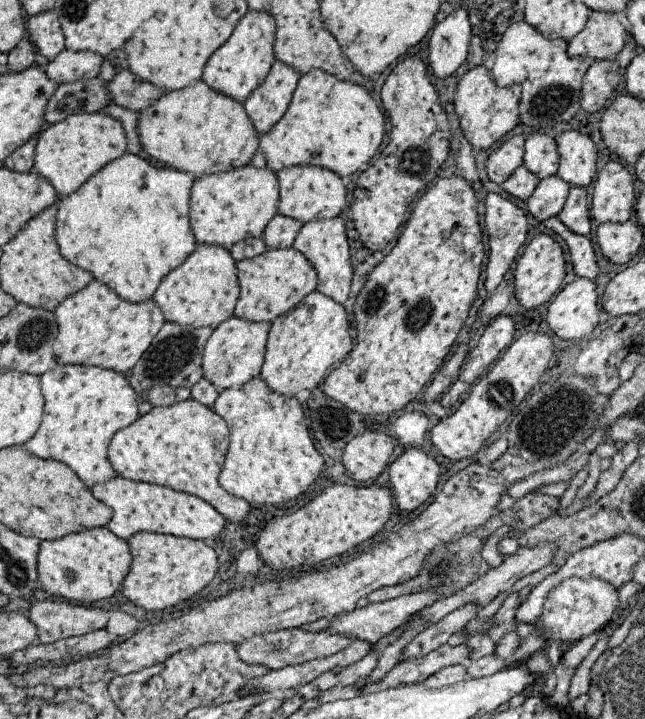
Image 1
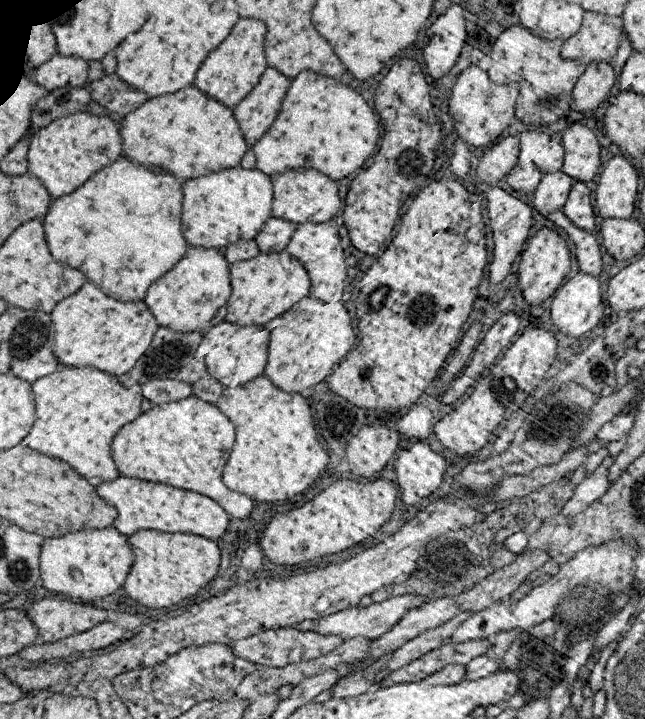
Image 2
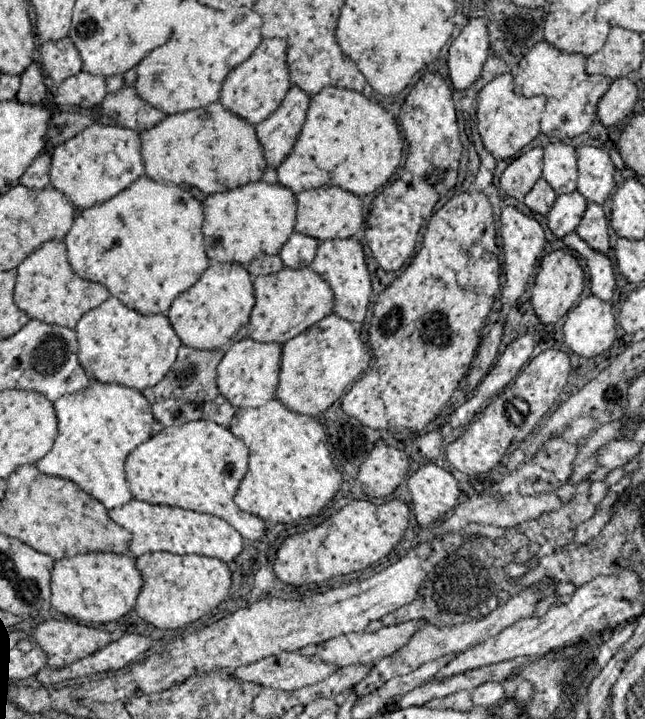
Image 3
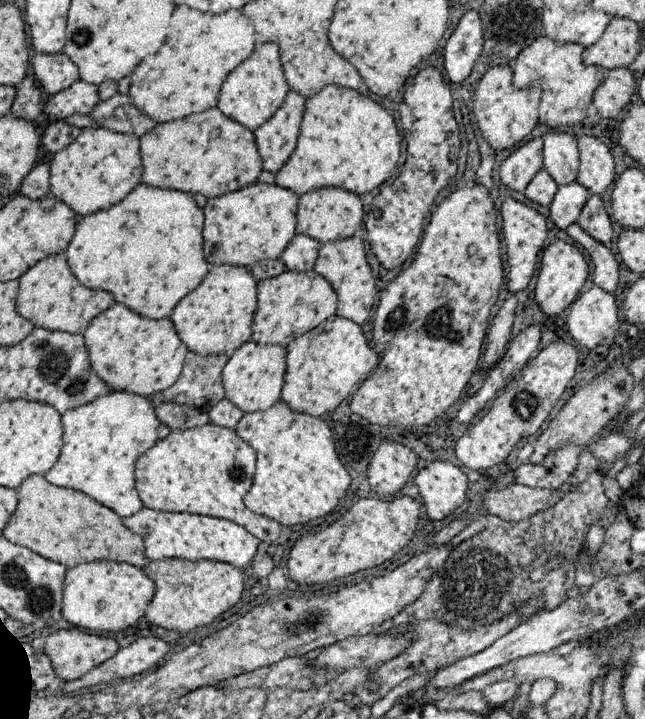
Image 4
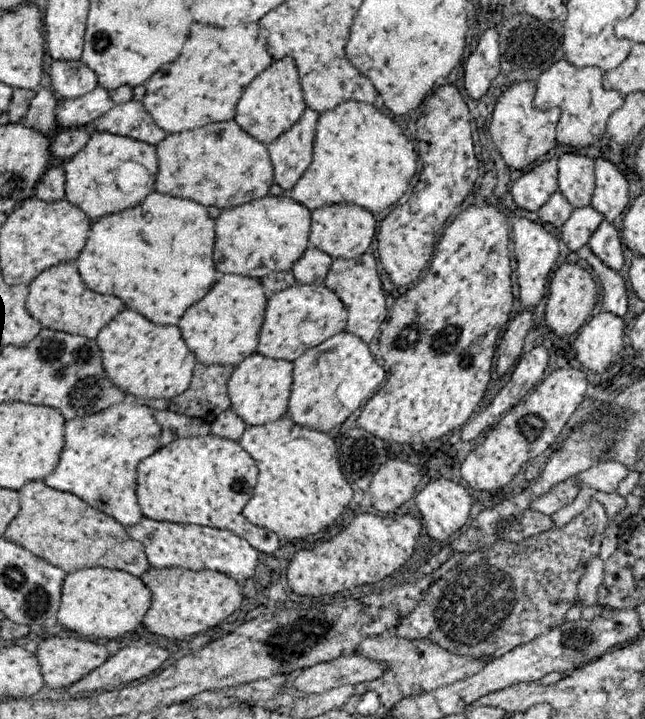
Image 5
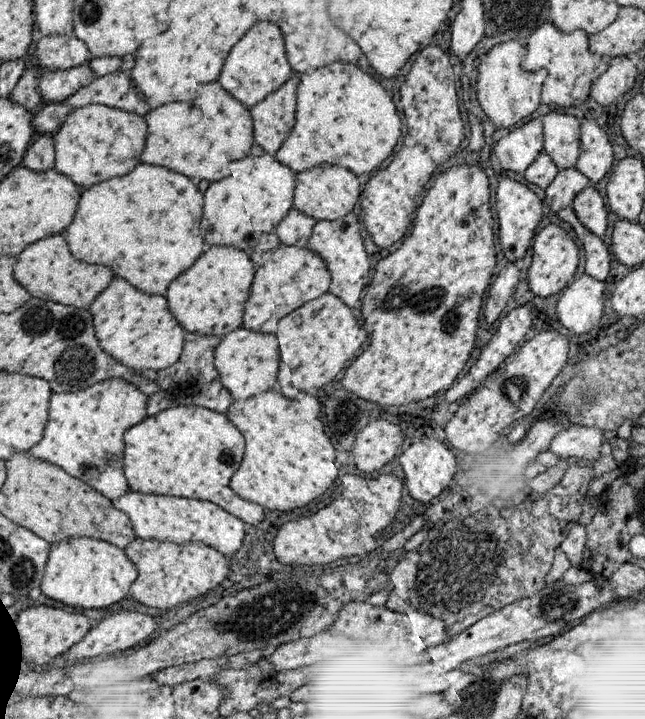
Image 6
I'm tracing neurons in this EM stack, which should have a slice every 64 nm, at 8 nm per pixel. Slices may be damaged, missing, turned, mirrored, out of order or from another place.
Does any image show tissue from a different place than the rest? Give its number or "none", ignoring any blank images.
none

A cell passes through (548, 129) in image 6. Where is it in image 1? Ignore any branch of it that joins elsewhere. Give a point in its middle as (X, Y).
(541, 152)

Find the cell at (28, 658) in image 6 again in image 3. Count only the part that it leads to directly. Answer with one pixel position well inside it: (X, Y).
(64, 642)

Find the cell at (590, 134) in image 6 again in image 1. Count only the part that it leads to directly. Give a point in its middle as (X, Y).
(577, 163)

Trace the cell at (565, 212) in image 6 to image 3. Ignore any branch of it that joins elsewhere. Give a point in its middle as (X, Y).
(602, 272)

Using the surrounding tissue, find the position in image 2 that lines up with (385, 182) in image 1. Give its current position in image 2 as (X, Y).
(380, 185)

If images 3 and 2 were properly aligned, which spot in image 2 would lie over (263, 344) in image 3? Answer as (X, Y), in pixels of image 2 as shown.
(239, 328)

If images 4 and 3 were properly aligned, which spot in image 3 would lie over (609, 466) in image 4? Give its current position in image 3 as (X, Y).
(599, 474)

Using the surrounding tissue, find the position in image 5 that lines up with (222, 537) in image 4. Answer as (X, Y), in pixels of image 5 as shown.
(223, 547)

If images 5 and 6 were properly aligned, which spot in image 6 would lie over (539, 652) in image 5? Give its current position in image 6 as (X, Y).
(520, 615)

